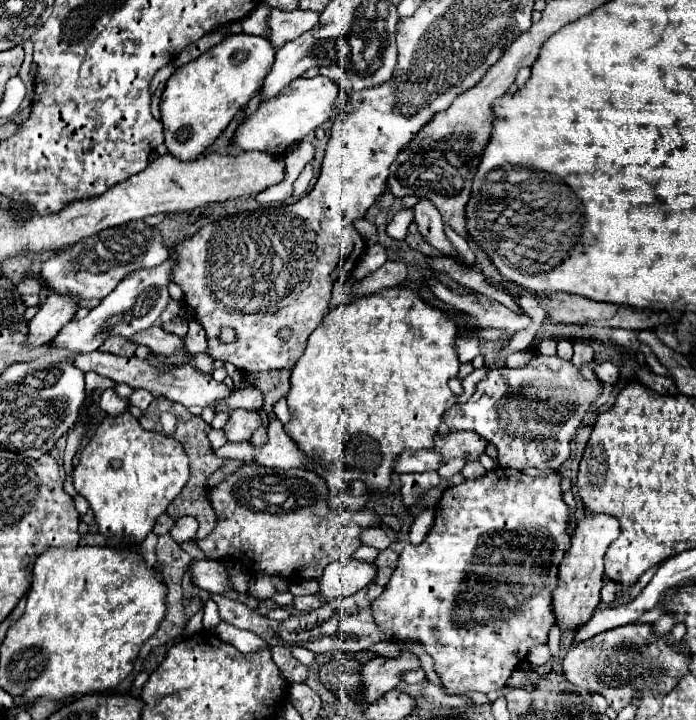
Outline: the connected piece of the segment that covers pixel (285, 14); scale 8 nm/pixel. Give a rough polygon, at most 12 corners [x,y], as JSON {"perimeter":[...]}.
{"perimeter":[[280,11],[270,15],[270,41],[278,49],[314,29],[320,13]]}

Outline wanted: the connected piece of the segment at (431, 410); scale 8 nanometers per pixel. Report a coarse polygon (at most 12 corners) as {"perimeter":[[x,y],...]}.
{"perimeter":[[402,285],[332,309],[284,429],[330,487],[432,447],[460,327]]}

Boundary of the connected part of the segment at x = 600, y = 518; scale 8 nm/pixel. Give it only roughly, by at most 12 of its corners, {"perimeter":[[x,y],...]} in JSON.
{"perimeter":[[586,513],[566,551],[552,609],[562,629],[600,603],[616,517]]}

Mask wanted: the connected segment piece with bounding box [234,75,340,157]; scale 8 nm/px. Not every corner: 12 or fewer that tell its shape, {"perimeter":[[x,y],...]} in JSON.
{"perimeter":[[296,79],[234,133],[284,157],[336,113],[340,85]]}

